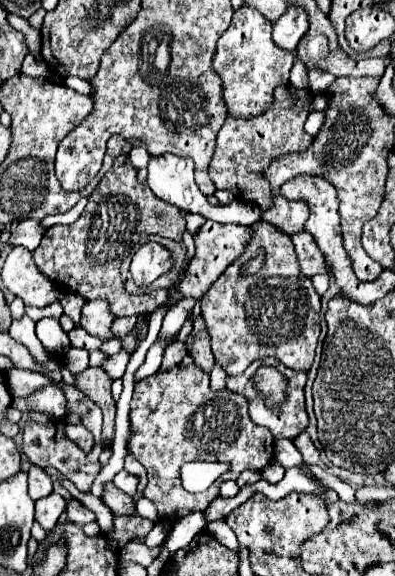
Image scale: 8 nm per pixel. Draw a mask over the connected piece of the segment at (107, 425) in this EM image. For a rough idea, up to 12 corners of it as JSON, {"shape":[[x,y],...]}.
{"shape":[[87,367],[77,387],[103,411],[103,443],[115,435],[111,379],[99,367]]}

